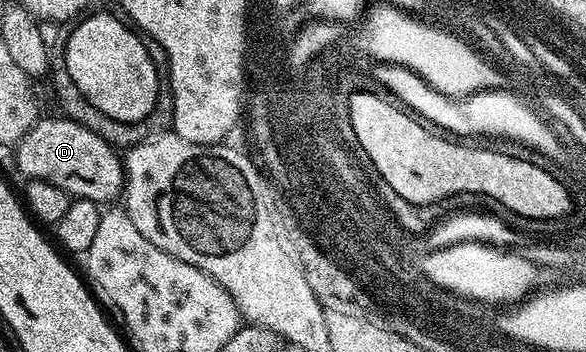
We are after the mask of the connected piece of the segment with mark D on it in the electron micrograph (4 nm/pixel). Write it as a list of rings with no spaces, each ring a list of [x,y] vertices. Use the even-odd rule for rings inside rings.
[[[65,117],[39,118],[29,133],[18,140],[18,167],[27,180],[48,181],[64,189],[74,199],[87,199],[99,205],[110,205],[123,194],[126,168],[119,152],[106,143],[92,129],[84,129],[76,121]]]

